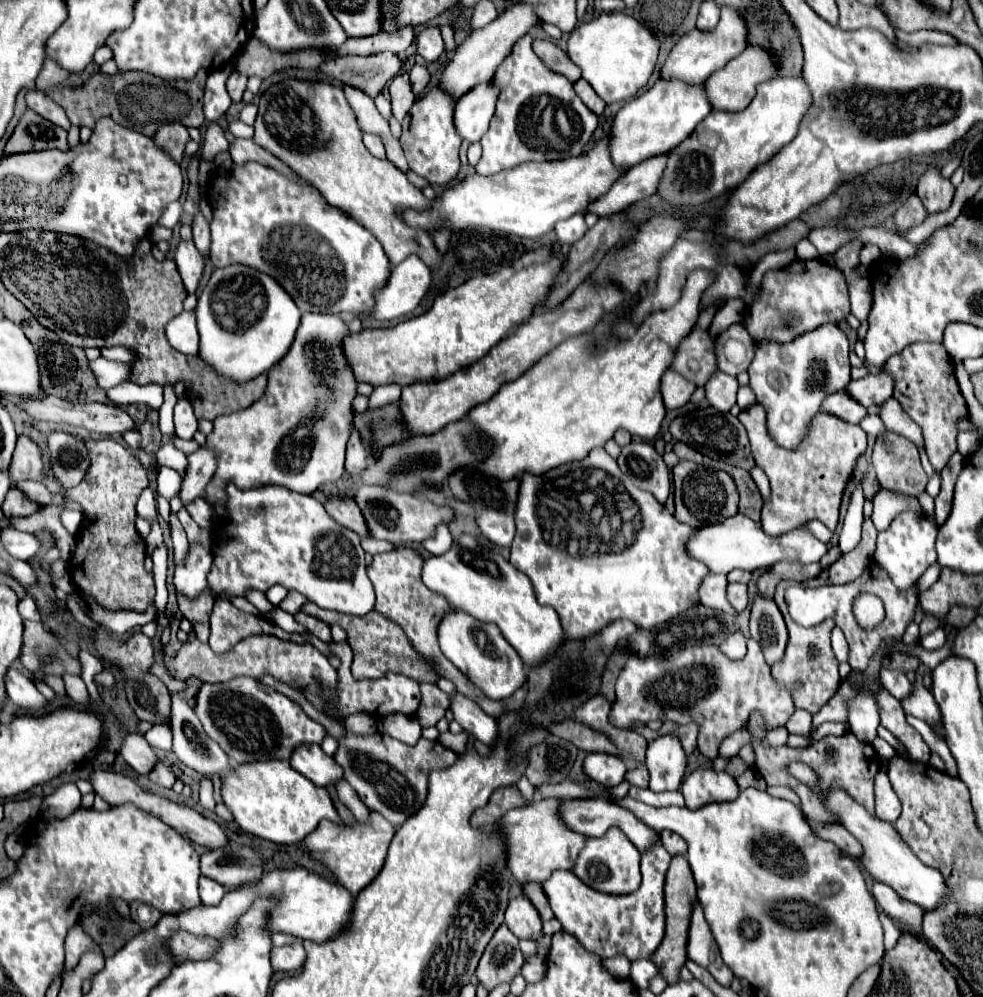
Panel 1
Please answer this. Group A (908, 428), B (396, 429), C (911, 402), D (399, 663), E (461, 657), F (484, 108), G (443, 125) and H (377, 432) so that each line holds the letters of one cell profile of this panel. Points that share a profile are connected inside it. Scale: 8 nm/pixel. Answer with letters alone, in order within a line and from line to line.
A
B H
C
D
E
F
G

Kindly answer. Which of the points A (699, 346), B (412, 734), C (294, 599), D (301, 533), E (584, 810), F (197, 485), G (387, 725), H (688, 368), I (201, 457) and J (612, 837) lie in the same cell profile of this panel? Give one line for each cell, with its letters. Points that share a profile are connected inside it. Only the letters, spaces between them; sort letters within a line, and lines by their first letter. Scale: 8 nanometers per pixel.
A H
B G
C
D
E
F I
J

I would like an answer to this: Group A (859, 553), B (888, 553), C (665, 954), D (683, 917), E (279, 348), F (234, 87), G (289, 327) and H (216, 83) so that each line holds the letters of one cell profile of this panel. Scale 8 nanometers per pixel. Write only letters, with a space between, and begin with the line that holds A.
A
B
C D
E G
F
H

